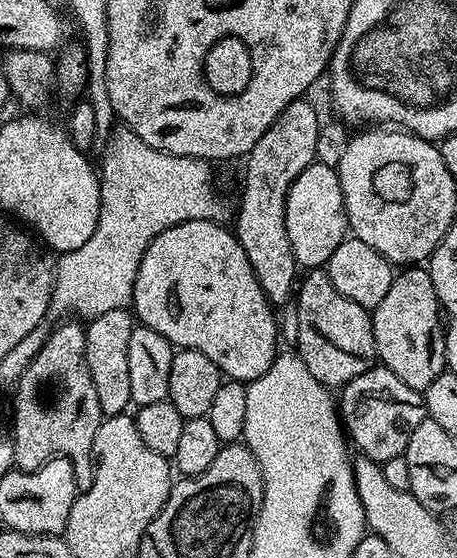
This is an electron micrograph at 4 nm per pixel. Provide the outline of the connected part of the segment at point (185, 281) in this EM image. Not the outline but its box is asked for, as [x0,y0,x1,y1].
[131,219,278,381]

